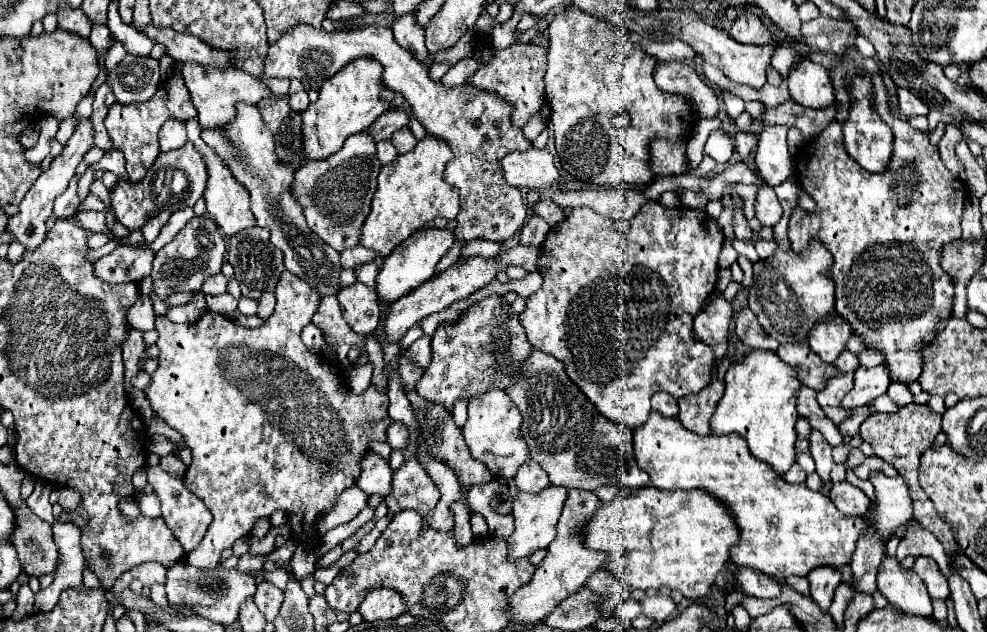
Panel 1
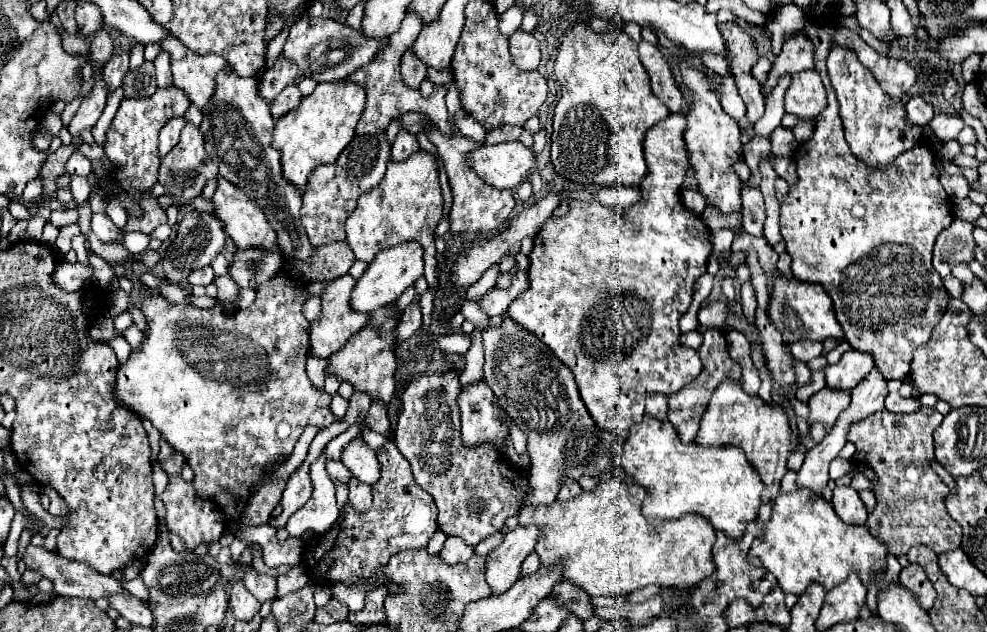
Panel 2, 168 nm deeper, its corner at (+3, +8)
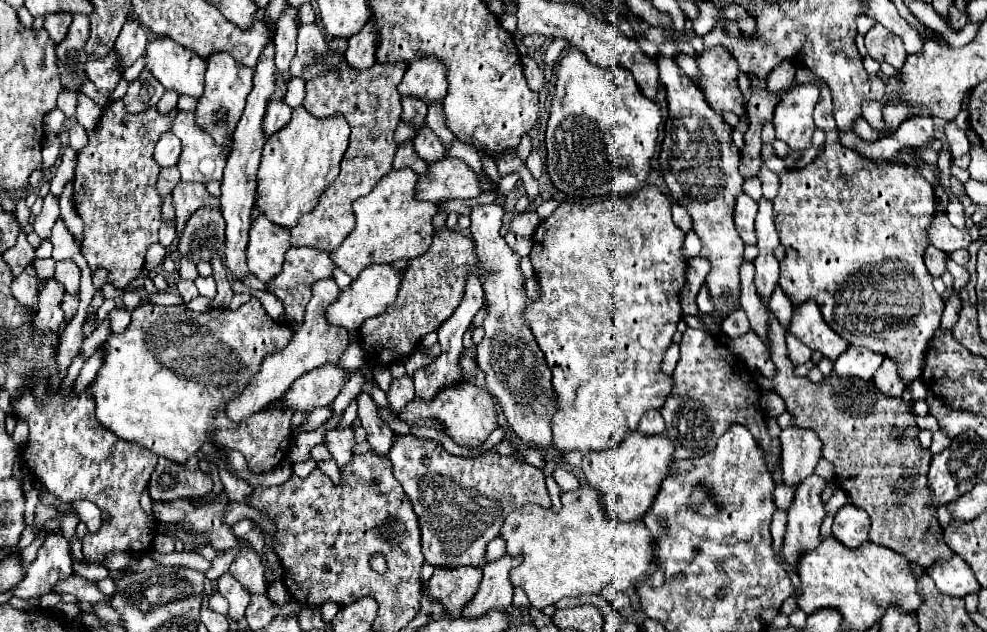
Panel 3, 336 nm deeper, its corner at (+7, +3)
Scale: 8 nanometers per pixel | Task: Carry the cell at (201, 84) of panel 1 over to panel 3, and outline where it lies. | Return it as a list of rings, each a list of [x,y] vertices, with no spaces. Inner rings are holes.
[[[155,37],[147,45],[147,69],[163,87],[201,99],[207,63],[191,49],[181,47],[169,37]]]

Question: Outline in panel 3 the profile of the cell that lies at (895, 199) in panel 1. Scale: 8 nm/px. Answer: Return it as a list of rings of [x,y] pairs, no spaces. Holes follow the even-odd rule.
[[[803,65],[797,67],[795,81],[799,81],[799,83],[813,83],[813,85],[817,85],[821,89],[821,99],[819,99],[819,103],[815,107],[813,119],[815,119],[815,125],[827,135],[827,139],[825,139],[823,151],[813,159],[813,163],[809,163],[803,169],[791,169],[791,171],[787,171],[787,173],[781,175],[781,187],[779,187],[777,197],[773,199],[775,225],[777,225],[777,231],[779,231],[781,243],[783,243],[785,251],[787,251],[785,259],[781,261],[779,285],[789,295],[789,299],[793,301],[793,305],[803,303],[809,297],[815,299],[819,303],[819,307],[821,307],[821,313],[823,313],[825,321],[829,323],[829,327],[835,333],[839,333],[853,347],[867,347],[867,349],[871,349],[871,351],[875,351],[875,353],[879,353],[879,355],[895,361],[897,371],[899,371],[899,377],[905,383],[911,383],[913,379],[919,379],[919,357],[923,357],[923,349],[927,349],[927,341],[931,341],[931,333],[935,333],[935,329],[939,327],[941,313],[945,309],[945,303],[943,303],[941,295],[933,289],[933,277],[927,271],[925,261],[923,261],[923,253],[929,247],[929,237],[927,237],[929,235],[929,227],[931,227],[931,221],[933,221],[933,215],[935,215],[935,193],[933,193],[933,185],[919,173],[919,169],[915,169],[911,165],[889,161],[873,161],[873,159],[867,159],[867,157],[863,157],[863,155],[857,153],[857,151],[853,151],[853,149],[843,147],[841,141],[839,141],[839,129],[835,125],[835,119],[833,119],[831,91],[823,91],[821,79],[811,69],[807,69]]]

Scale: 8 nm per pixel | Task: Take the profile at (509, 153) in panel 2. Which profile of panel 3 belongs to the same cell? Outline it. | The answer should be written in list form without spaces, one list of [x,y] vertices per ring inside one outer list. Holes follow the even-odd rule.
[[[445,157],[429,165],[429,173],[419,177],[417,199],[447,201],[447,199],[473,199],[483,193],[479,175],[463,161]]]

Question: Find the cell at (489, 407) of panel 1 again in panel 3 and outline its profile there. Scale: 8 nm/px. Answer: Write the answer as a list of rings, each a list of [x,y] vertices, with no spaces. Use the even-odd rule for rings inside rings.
[[[463,381],[459,385],[449,387],[447,391],[445,389],[439,391],[439,395],[431,403],[427,403],[425,399],[413,399],[401,411],[401,419],[409,425],[413,425],[423,417],[433,417],[445,423],[447,433],[461,447],[479,447],[489,437],[489,433],[497,427],[497,411],[491,395],[483,387],[477,387],[471,381]]]

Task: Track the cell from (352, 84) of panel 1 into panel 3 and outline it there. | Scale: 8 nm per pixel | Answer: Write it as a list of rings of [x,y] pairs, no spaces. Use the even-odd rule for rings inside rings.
[[[303,105],[293,109],[291,121],[277,133],[267,137],[257,181],[255,213],[267,215],[269,221],[281,227],[295,227],[303,213],[309,213],[319,199],[319,193],[327,189],[339,175],[339,163],[349,143],[347,119],[337,113],[331,117],[315,117]]]

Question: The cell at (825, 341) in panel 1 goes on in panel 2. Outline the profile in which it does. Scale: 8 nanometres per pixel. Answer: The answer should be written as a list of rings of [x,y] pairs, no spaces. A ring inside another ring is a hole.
[[[799,340],[799,342],[791,344],[791,354],[793,354],[793,358],[795,358],[795,360],[801,360],[801,362],[809,362],[811,358],[821,356],[821,352],[823,352],[821,342]]]

